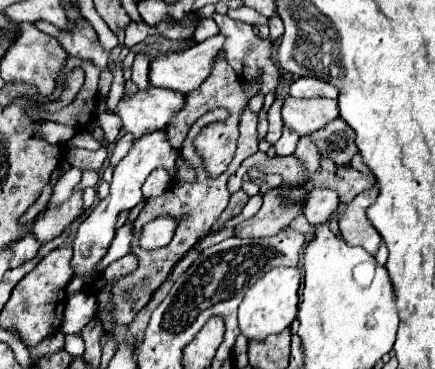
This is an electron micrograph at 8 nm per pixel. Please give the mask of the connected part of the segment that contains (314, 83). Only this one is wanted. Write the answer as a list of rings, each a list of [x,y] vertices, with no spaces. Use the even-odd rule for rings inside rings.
[[[297,78],[291,84],[291,94],[295,98],[317,98],[317,96],[337,98],[337,88],[317,78]]]

